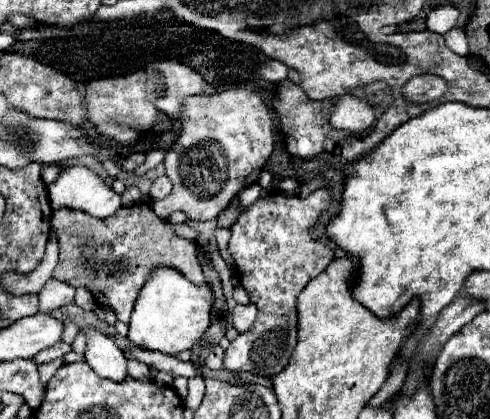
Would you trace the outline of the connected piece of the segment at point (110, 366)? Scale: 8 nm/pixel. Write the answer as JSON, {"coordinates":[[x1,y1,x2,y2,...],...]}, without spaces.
{"coordinates":[[92,326,82,328,82,334,86,336,86,352,84,358,88,366,100,376,110,380,124,380,126,370,126,358,122,350,114,344,112,338,108,338,104,332,98,332]]}

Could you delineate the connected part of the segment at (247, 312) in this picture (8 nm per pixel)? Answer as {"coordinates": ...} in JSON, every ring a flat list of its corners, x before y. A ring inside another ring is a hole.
{"coordinates":[[236,304,234,308,234,328,238,332,246,332,250,330,250,326,256,320,256,306,254,304]]}

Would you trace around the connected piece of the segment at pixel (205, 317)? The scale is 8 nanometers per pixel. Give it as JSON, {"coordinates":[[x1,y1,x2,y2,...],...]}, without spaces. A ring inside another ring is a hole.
{"coordinates":[[160,266,148,274,130,320,128,340,140,348,156,350,176,356,186,348,192,348,210,326,210,312,214,306,214,292,210,284,192,284,176,268]]}

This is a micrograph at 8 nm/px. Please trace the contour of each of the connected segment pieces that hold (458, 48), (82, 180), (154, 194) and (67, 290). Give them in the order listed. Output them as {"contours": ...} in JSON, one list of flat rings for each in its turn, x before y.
{"contours":[[[452,28,452,30,444,36,444,40,446,40,446,46,448,46,452,52,456,52,456,54,460,54,460,56,466,56,466,54,468,54,468,42,466,42,466,34,464,34,462,28]],[[79,165,66,168,58,180,48,186,48,194,54,210,68,206,96,218,108,218,122,206,120,196,104,186,98,174]],[[158,176,154,182,152,182,152,188,150,188,150,198,152,200,160,200,160,198,166,198,172,190,172,182,168,176]],[[48,280,44,288,38,292,38,312,50,314,66,304,74,302,74,288,68,284,60,284,58,280]]]}

